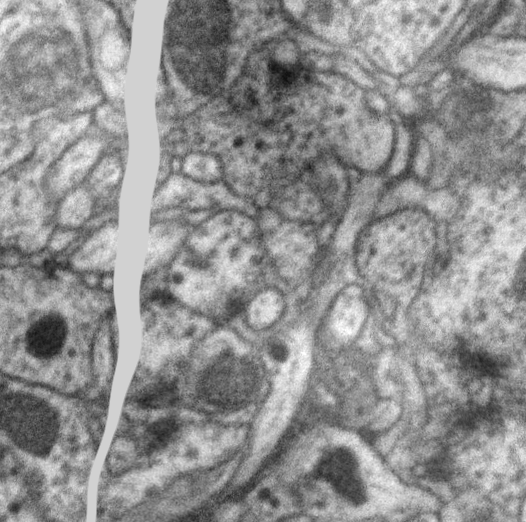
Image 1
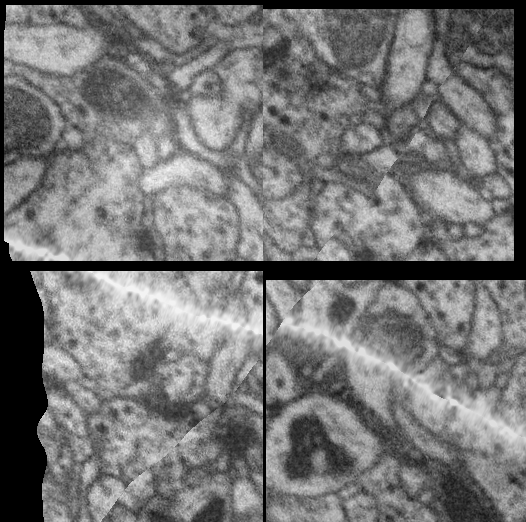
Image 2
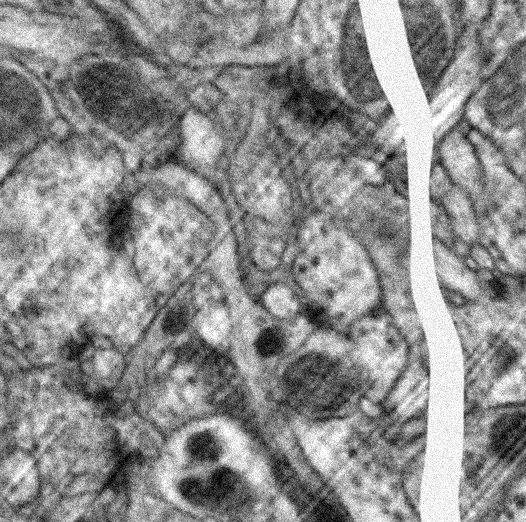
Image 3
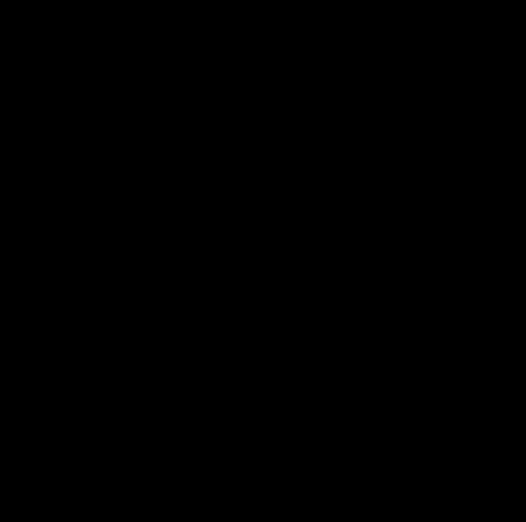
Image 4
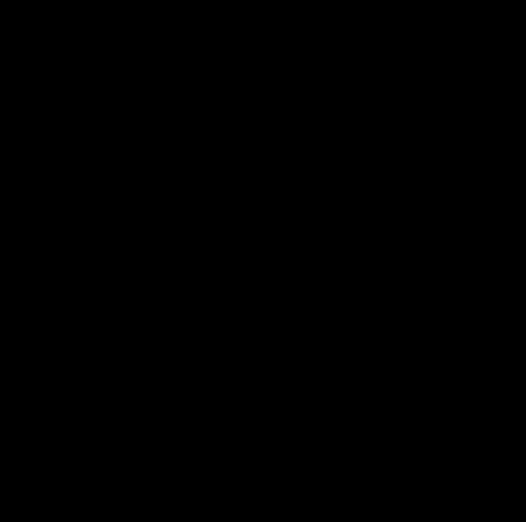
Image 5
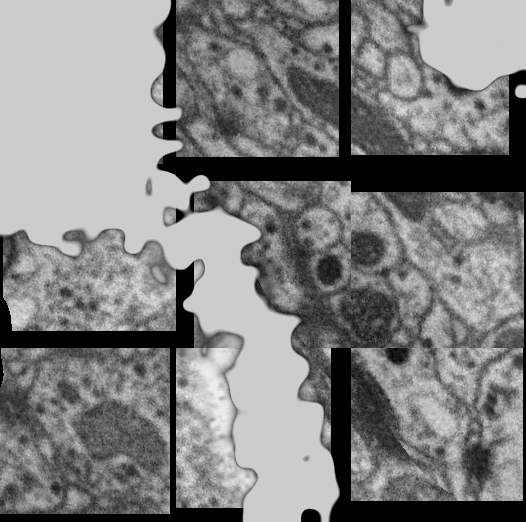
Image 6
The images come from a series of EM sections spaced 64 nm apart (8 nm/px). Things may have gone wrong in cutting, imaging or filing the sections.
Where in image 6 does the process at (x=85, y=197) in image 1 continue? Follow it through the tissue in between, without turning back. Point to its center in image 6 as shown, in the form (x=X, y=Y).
(x=406, y=79)

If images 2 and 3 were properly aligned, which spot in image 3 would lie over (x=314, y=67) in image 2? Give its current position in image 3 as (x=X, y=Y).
(x=324, y=94)

